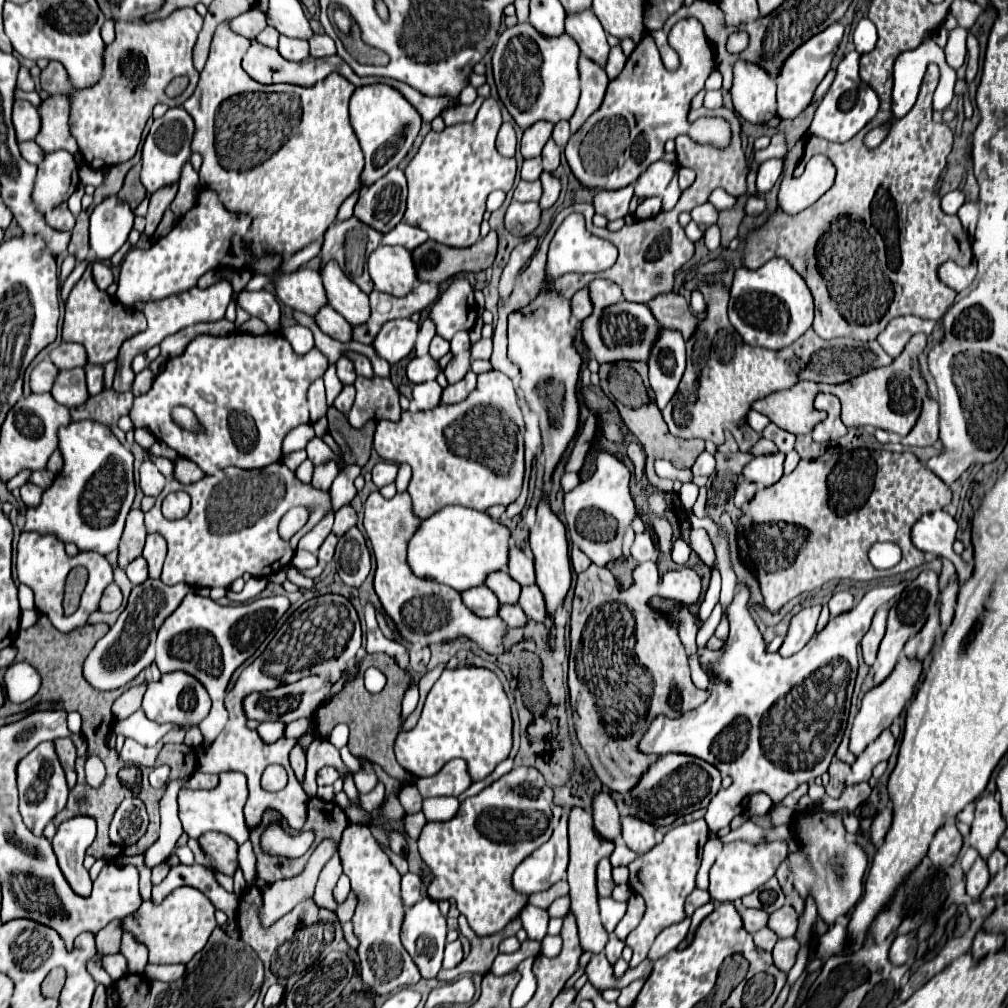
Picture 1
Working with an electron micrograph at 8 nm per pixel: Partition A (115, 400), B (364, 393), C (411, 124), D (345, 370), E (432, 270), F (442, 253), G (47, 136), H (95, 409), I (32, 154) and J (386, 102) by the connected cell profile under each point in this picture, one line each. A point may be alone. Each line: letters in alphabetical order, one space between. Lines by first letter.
A H
B
C J
D
E F
G
I

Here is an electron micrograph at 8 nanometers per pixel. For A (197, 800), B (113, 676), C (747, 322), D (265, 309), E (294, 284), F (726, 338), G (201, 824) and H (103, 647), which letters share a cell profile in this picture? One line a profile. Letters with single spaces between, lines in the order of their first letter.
A G
B H
C
D
E
F

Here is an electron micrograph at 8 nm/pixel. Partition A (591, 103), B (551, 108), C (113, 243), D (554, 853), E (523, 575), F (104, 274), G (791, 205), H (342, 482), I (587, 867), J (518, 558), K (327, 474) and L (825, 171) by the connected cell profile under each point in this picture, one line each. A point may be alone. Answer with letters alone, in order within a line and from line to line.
A
B
C
D
E J
F
G L
H
I
K

